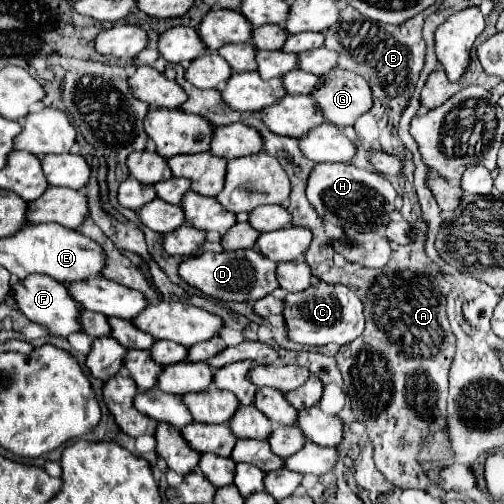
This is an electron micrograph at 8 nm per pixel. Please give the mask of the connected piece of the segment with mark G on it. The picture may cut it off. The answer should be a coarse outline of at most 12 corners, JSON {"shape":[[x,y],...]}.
{"shape":[[333,67],[311,97],[335,127],[355,125],[373,103],[369,83]]}

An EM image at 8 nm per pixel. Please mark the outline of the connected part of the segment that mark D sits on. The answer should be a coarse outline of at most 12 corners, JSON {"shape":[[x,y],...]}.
{"shape":[[257,249],[203,251],[179,277],[215,299],[257,301],[277,289]]}

